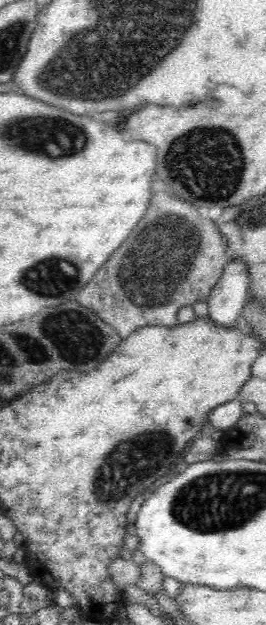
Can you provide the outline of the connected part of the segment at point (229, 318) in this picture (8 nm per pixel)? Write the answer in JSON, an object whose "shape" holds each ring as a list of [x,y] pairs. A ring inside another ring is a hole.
{"shape":[[[229,259],[208,301],[208,318],[223,328],[234,328],[249,300],[250,273],[244,259]]]}

